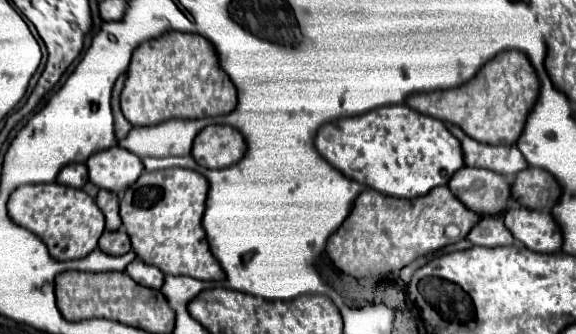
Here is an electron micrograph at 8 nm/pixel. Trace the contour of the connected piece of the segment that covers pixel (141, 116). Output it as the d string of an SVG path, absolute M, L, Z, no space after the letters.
M168 31L134 49L128 79L120 95L124 117L132 125L158 125L168 119L200 119L234 111L236 87L218 67L218 55L210 41L194 33Z

